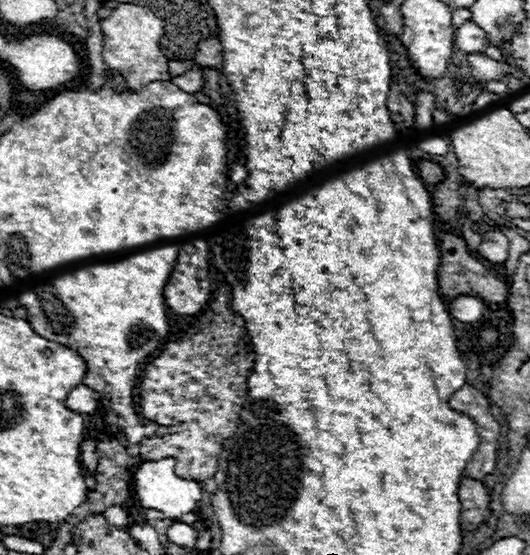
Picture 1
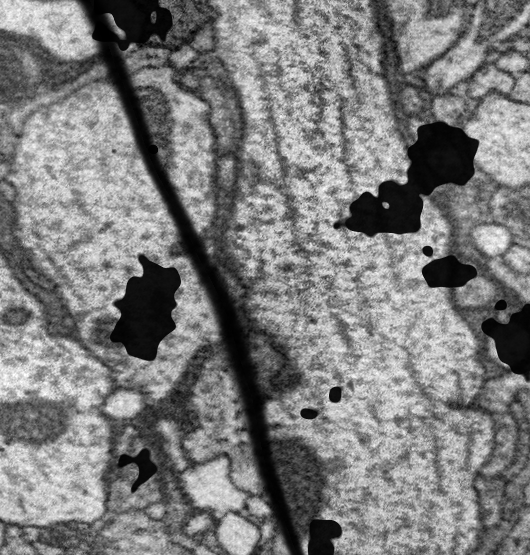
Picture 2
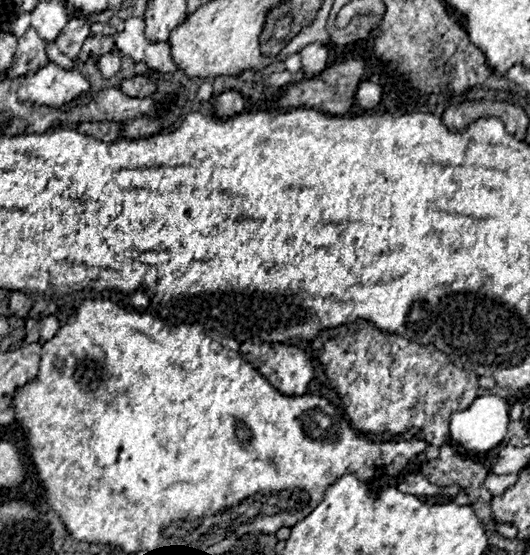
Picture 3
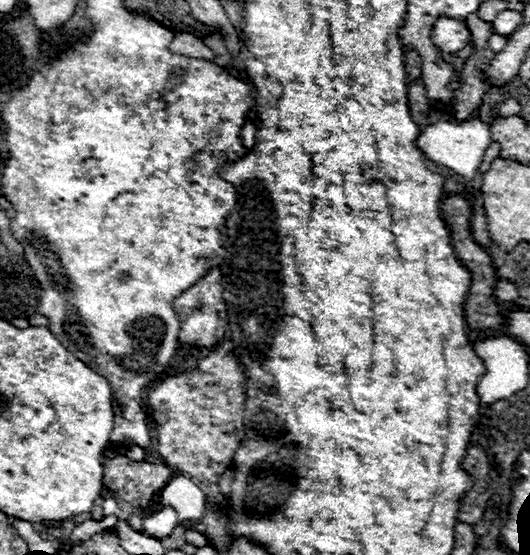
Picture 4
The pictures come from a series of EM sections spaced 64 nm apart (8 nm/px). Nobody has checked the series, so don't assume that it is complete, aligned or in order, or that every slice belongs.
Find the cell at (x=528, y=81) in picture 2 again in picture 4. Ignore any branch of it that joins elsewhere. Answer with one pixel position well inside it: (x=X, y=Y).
(x=520, y=142)

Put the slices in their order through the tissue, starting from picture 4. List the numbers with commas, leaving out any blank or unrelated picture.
4, 3, 1, 2

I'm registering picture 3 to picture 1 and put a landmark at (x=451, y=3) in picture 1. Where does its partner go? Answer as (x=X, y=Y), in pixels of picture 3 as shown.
(x=32, y=54)

